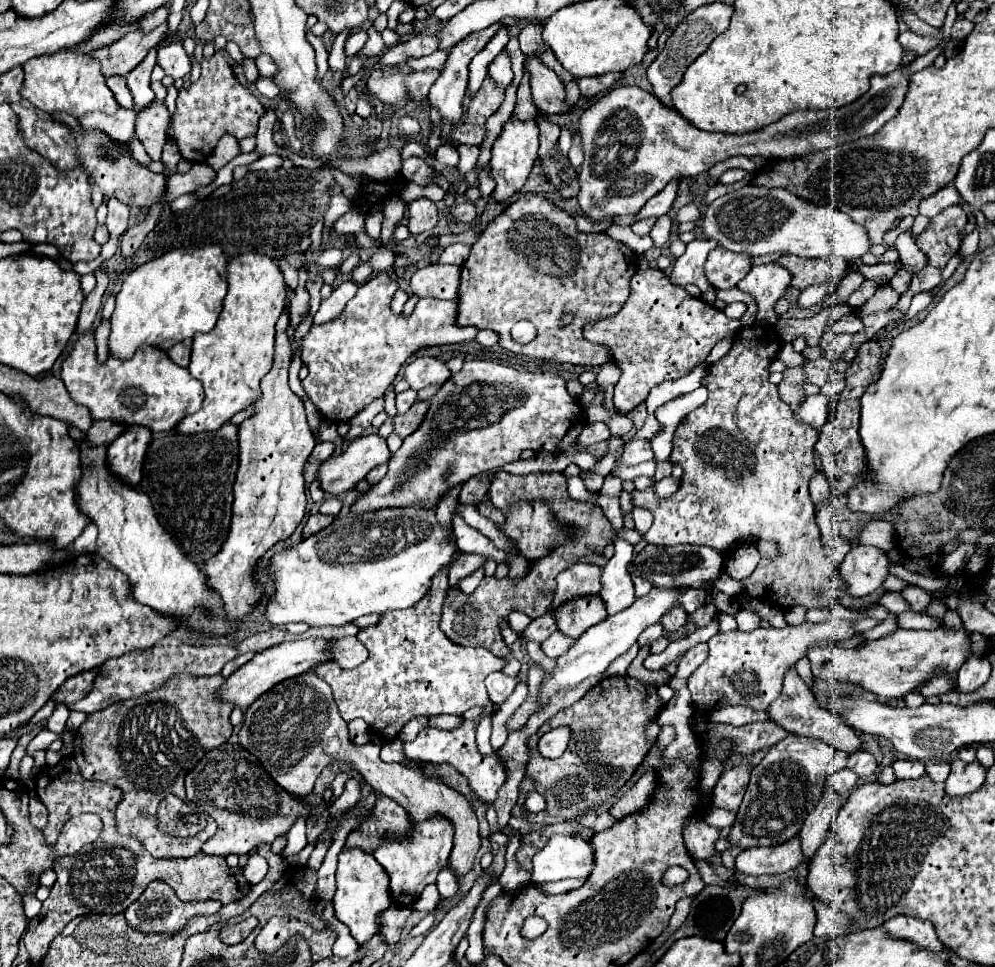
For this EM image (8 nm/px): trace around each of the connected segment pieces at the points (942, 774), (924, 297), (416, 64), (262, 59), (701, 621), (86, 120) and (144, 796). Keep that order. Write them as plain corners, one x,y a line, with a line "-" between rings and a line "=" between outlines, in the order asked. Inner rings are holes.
948,763
928,765
928,767
926,767
926,773
932,777
932,781
942,783
942,781
946,781
946,777
948,777
948,773
950,773
950,765
948,765
=
924,291
916,294
911,301
908,313
904,320
914,318
919,312
923,311
932,302
933,293
931,291
=
437,50
432,54
421,58
409,57
406,63
414,71
440,69
445,63
447,57
447,51
=
260,55
256,59
256,65
258,65
258,71
260,71
260,77
274,77
278,73
278,67
276,67
276,63
270,55
=
708,603
708,605
702,605
700,609
696,609
694,613
690,613
690,615
688,615
688,621
694,623
696,627
706,627
716,613
718,613
718,609
=
118,109
116,115
106,113
86,113
80,117
80,123
84,129
98,129
104,135
108,135
116,145
128,145
128,139
134,133
134,121
136,111
134,109
=
174,675
160,689
144,693
136,699
124,699
104,711
96,711
76,731
74,759
82,777
106,781
124,791
124,799
116,809
116,825
122,835
132,835
150,851
153,857
192,857
200,851
202,843
216,833
216,821
210,817
206,829
194,837
172,837
158,831
156,809
164,793
180,797
180,787
186,773
202,759
202,755
214,747
220,747
232,735
230,713
232,703
220,701
216,691
222,687
224,677
198,677
198,675
-
150,773
160,773
158,783
-
146,811
146,817
140,813

